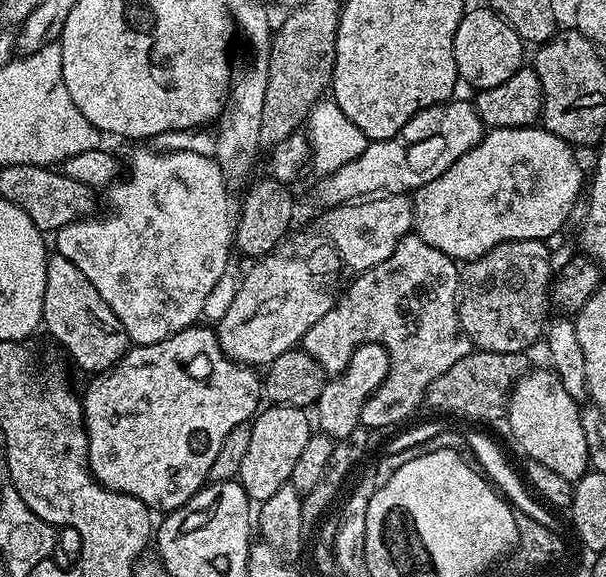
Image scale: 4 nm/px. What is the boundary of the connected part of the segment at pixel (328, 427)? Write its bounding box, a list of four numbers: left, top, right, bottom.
[314,343,390,441]

